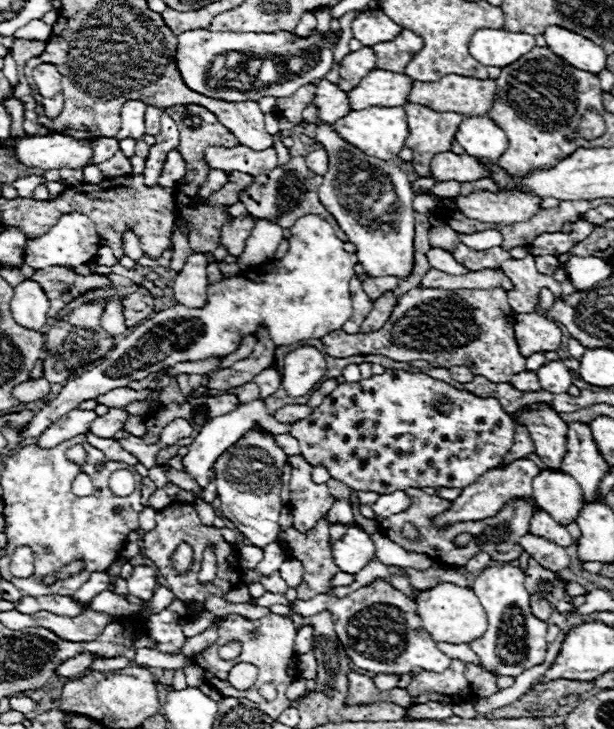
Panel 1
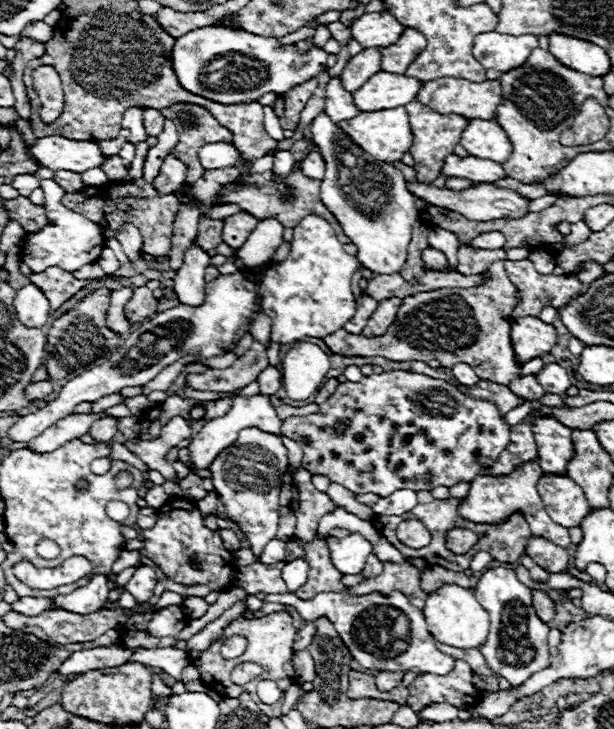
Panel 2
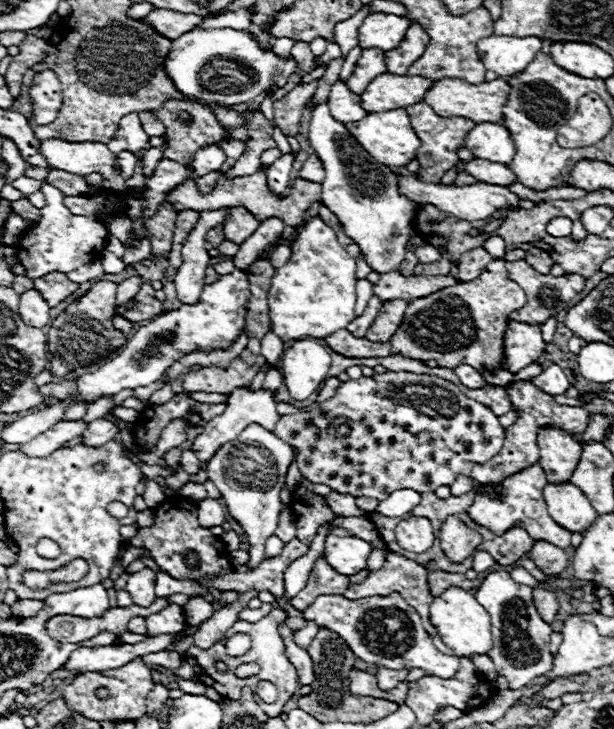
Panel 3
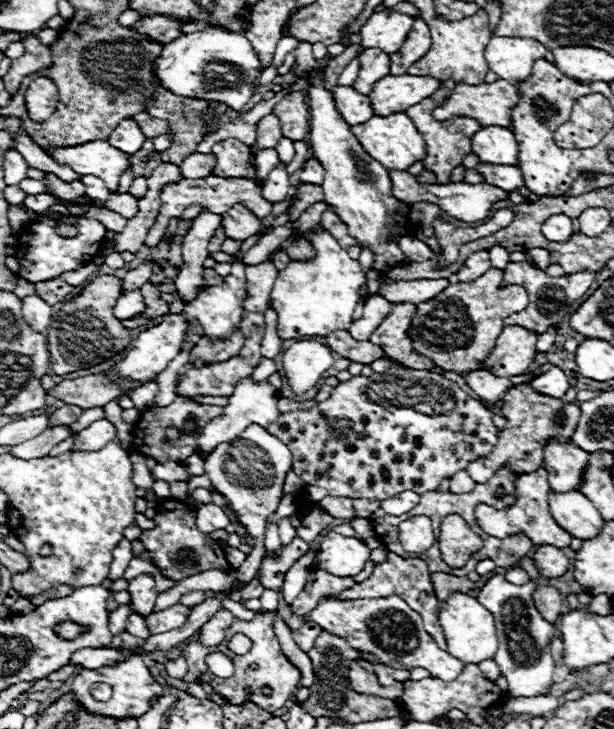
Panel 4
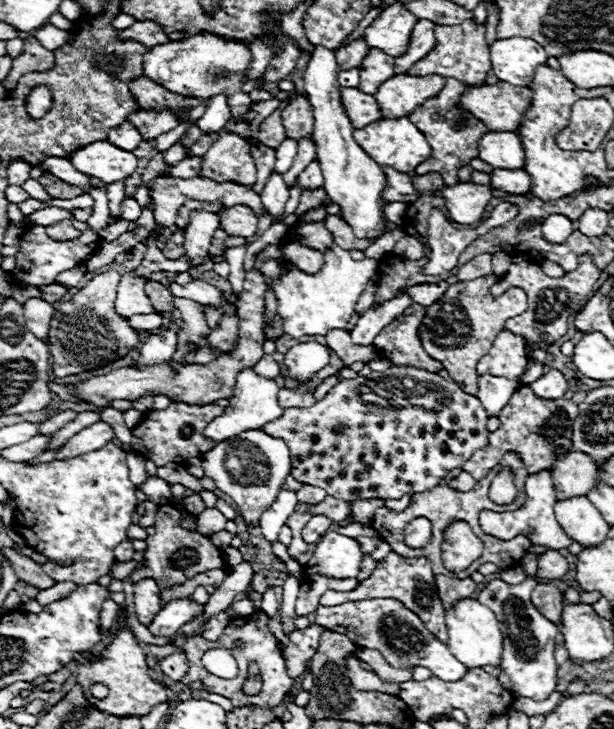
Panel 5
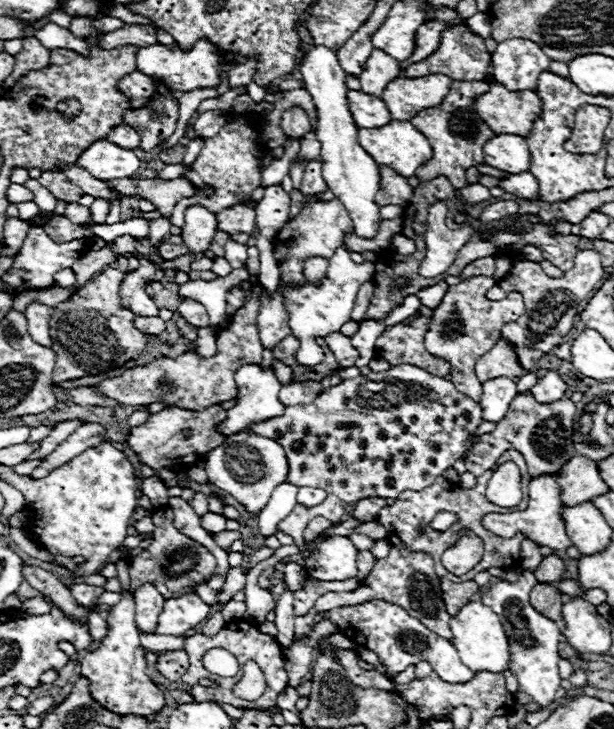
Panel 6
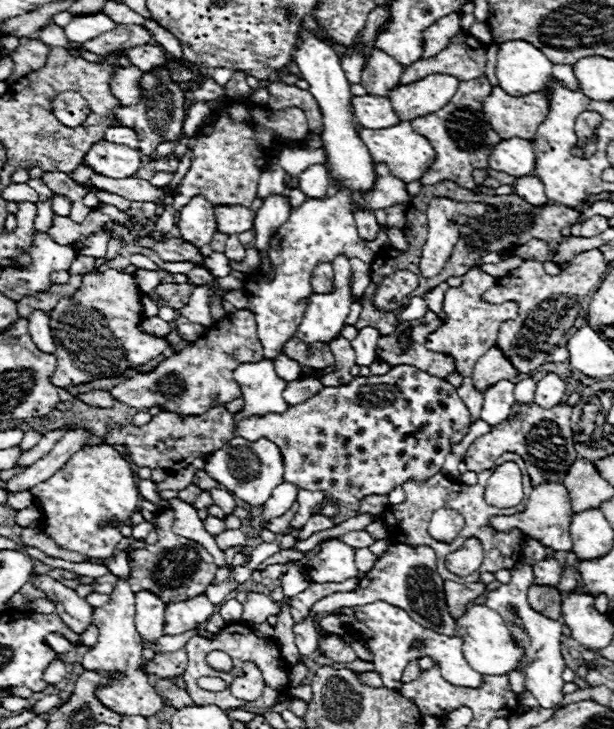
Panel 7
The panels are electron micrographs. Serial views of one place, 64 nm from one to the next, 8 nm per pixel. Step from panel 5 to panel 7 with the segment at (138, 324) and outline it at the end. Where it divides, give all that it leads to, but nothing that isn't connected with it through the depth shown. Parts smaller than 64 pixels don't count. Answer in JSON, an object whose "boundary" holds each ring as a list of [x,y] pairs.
{"boundary":[[[158,316],[144,318],[140,325],[140,329],[145,333],[160,337],[166,336],[171,331],[169,322],[162,320]]]}

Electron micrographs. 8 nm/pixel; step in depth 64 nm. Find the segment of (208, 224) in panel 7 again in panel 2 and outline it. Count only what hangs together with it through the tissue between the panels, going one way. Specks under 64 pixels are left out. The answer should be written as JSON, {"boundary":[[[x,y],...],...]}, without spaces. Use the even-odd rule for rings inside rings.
{"boundary":[[[222,204],[222,206],[214,206],[214,208],[206,210],[206,214],[210,214],[212,218],[228,218],[234,212],[242,212],[242,208],[238,204]],[[192,244],[184,254],[184,264],[176,272],[174,278],[174,292],[180,304],[186,306],[200,306],[204,304],[204,270],[210,266],[210,256]]]}

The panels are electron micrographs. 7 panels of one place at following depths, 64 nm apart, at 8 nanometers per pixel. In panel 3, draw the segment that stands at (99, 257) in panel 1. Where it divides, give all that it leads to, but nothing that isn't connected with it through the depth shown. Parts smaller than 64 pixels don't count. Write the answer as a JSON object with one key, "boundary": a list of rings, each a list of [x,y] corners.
{"boundary":[[[108,250],[102,252],[100,264],[102,264],[102,268],[104,268],[106,274],[118,274],[118,272],[124,270],[124,262],[122,262],[116,254],[112,254],[112,252],[108,252]]]}

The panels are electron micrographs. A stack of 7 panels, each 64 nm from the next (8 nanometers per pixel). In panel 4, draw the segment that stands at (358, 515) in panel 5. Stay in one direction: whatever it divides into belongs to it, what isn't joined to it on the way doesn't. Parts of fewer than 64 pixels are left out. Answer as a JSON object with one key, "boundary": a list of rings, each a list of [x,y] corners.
{"boundary":[[[364,498],[354,500],[354,510],[356,510],[356,516],[360,518],[370,518],[370,514],[376,508],[380,508],[380,500],[364,500]]]}

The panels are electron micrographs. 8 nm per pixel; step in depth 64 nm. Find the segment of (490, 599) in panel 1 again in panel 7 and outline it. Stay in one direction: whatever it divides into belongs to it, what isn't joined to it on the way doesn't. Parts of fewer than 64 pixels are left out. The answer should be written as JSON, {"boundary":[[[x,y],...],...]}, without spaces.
{"boundary":[[[520,562],[520,564],[516,564],[516,568],[512,568],[512,580],[508,584],[500,584],[496,590],[488,592],[484,604],[488,608],[496,610],[504,618],[514,642],[524,648],[524,656],[518,662],[518,670],[524,674],[526,690],[538,700],[538,704],[542,708],[552,708],[564,696],[562,694],[564,658],[560,652],[562,624],[556,620],[550,620],[550,618],[542,616],[540,612],[536,612],[534,608],[530,608],[526,594],[532,584],[534,584],[532,566],[526,566]]]}

